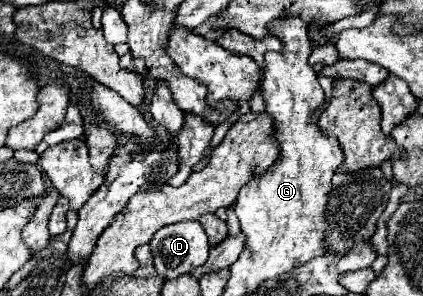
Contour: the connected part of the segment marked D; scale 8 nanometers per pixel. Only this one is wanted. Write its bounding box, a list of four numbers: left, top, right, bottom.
[151,222,209,280]

